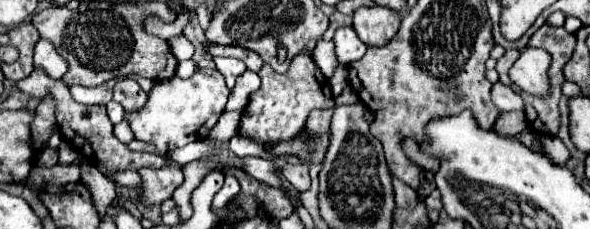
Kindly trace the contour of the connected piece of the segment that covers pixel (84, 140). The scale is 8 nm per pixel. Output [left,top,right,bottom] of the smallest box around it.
[17,70,163,170]

